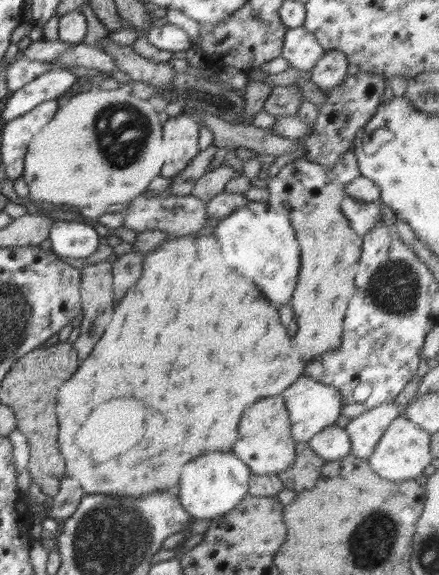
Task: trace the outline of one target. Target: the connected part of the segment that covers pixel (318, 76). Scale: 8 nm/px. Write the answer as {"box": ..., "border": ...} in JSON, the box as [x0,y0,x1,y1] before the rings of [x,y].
{"box":[309,50,350,91],"border":[[[326,50],[318,63],[309,71],[312,81],[323,91],[341,86],[348,75],[347,65],[350,62],[340,50]]]}

